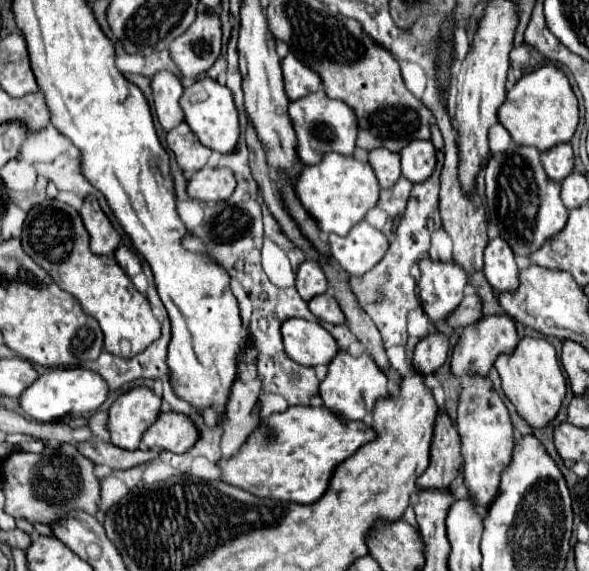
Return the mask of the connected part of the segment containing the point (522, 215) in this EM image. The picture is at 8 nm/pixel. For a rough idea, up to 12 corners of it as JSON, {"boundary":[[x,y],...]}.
{"boundary":[[536,148],[486,166],[490,222],[530,258],[566,226]]}

